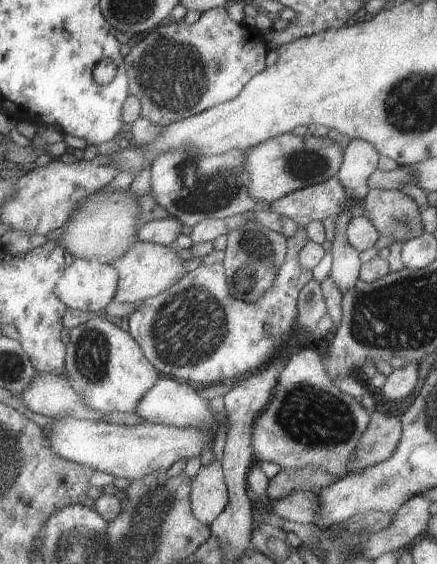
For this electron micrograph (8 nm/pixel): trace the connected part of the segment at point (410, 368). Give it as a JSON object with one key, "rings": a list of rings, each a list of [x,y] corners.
{"rings":[[[406,361],[401,369],[396,369],[389,377],[386,377],[385,385],[381,388],[384,402],[391,403],[407,399],[417,389],[418,361]]]}

